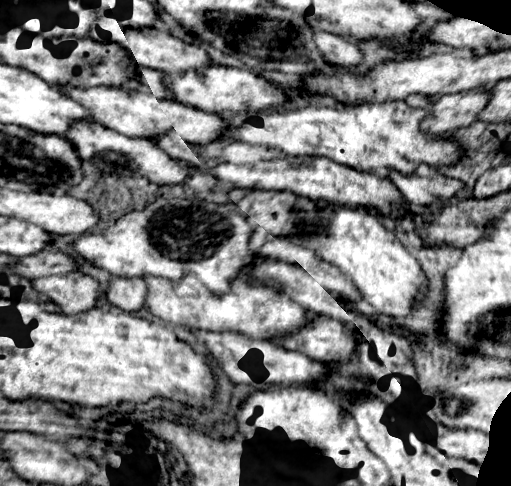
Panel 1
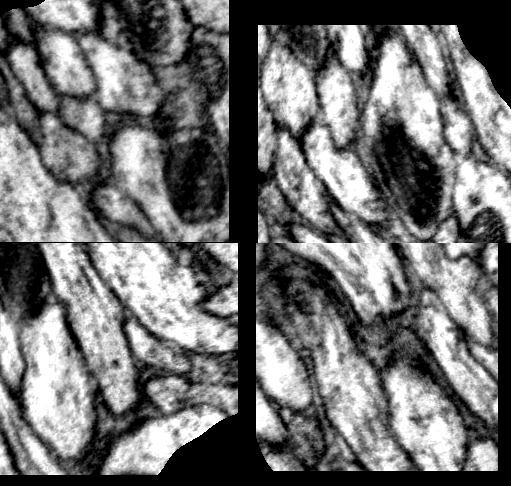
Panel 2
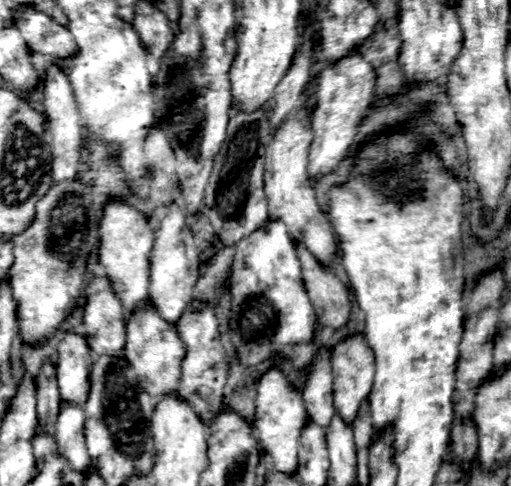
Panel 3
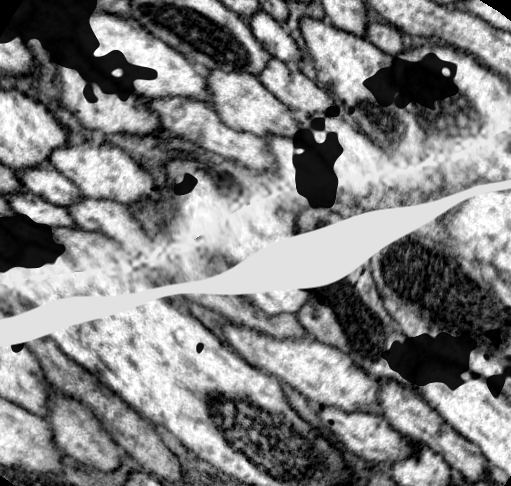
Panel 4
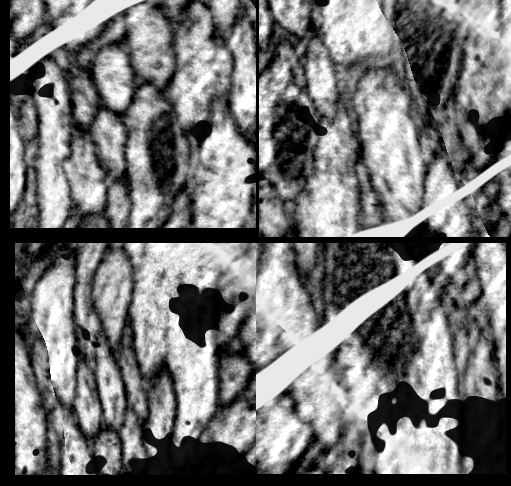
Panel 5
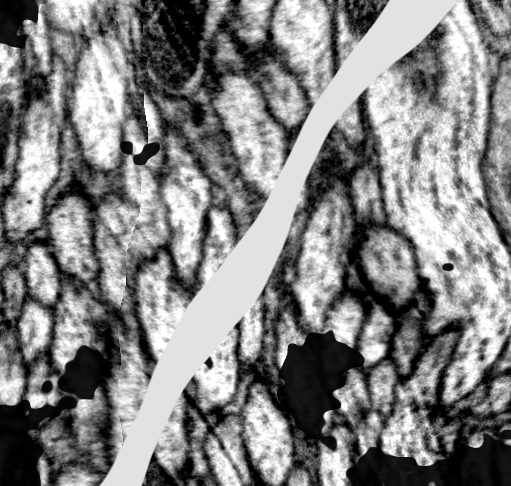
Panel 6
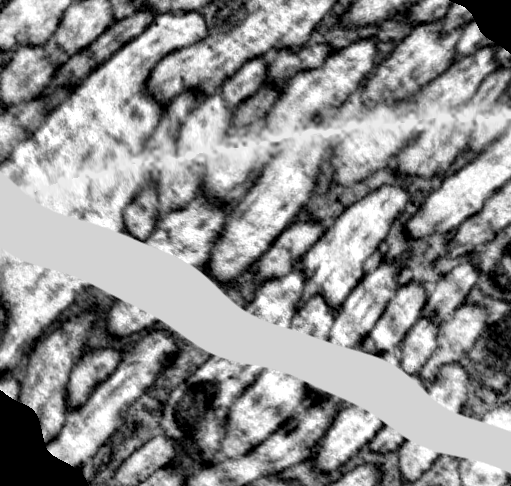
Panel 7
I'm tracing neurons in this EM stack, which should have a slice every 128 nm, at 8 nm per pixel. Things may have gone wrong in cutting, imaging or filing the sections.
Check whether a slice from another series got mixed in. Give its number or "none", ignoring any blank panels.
none

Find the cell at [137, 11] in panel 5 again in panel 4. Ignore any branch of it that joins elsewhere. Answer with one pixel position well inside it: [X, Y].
[291, 88]

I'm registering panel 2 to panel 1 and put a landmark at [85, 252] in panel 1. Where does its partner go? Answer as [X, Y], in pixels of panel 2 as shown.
[99, 112]

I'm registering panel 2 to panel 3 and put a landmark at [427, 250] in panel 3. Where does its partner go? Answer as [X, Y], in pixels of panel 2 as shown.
[358, 294]

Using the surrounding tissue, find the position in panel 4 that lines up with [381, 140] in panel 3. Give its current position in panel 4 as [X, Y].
[274, 435]

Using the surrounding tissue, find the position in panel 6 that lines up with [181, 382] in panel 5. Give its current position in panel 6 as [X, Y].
[452, 377]

